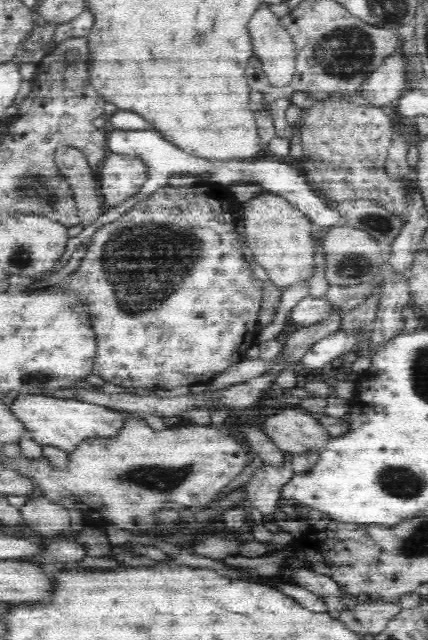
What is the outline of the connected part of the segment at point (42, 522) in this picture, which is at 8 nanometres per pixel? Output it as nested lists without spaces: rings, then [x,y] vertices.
[[[46,497],[28,500],[21,506],[24,515],[23,524],[33,530],[36,535],[52,538],[60,536],[60,532],[71,532],[68,509],[50,502]]]

